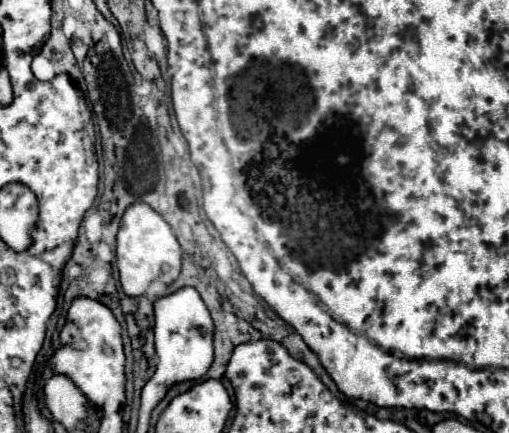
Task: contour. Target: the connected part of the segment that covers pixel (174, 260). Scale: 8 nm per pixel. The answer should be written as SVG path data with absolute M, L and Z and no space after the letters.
M144 202L130 204L130 208L126 208L122 216L118 242L116 242L116 260L118 260L116 264L120 272L122 290L128 296L140 296L146 292L148 284L156 278L162 280L164 284L170 284L180 274L180 258L182 258L182 248L170 224L148 204Z

